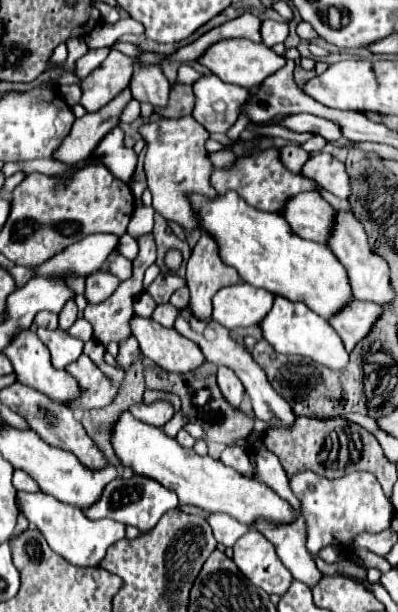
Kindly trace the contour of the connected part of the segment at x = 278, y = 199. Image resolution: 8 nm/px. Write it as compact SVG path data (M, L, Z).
M265 148L251 156L241 156L229 168L213 168L211 186L217 190L217 194L225 194L225 192L233 190L253 208L269 210L269 212L277 212L277 214L285 210L285 204L293 196L297 196L301 192L321 192L321 186L315 180L309 180L301 174L293 174L291 170L285 168L285 164L281 162L279 148Z

